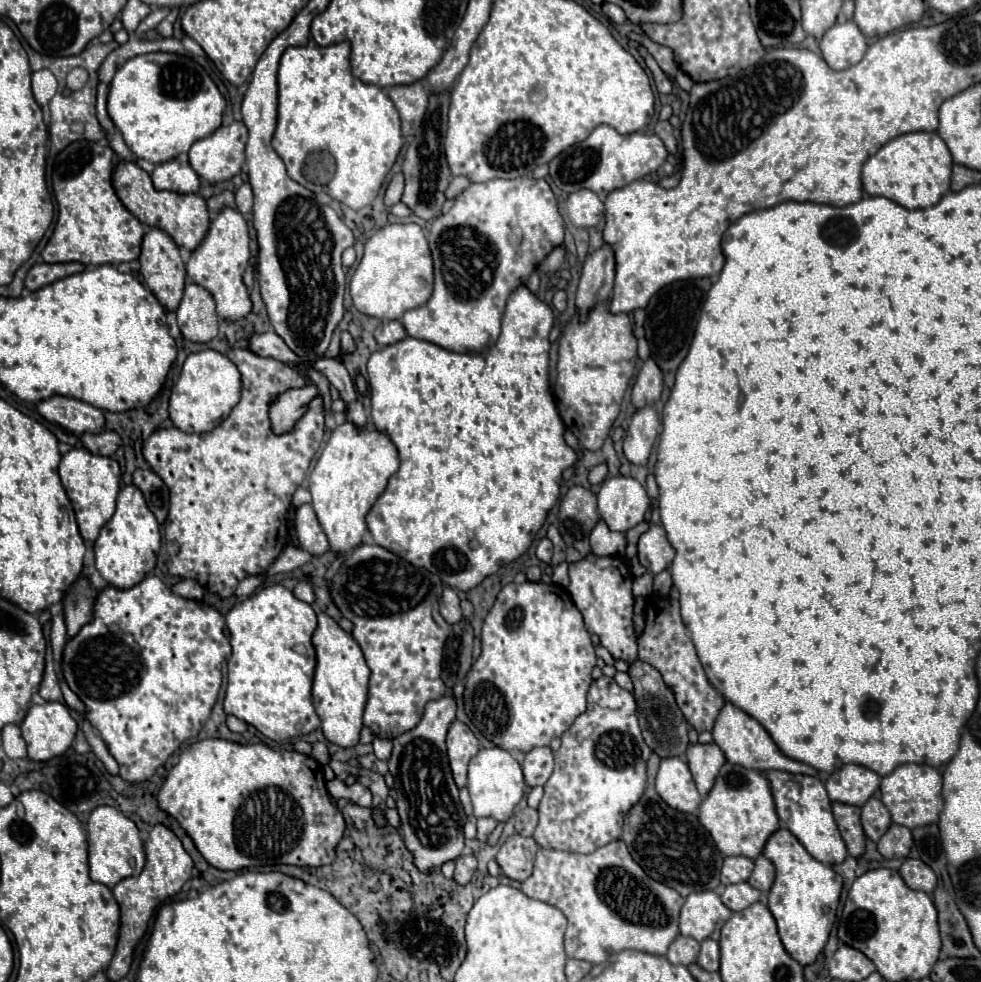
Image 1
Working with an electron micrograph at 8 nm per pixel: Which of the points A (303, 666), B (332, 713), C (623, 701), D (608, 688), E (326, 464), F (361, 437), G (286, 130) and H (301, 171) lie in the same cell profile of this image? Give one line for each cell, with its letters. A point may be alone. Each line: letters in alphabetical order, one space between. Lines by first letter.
A
B
C D
E F
G H

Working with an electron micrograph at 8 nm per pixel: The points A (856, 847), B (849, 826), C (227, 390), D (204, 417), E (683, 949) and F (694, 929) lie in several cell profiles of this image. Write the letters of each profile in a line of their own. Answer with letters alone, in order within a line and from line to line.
A B
C D
E
F

